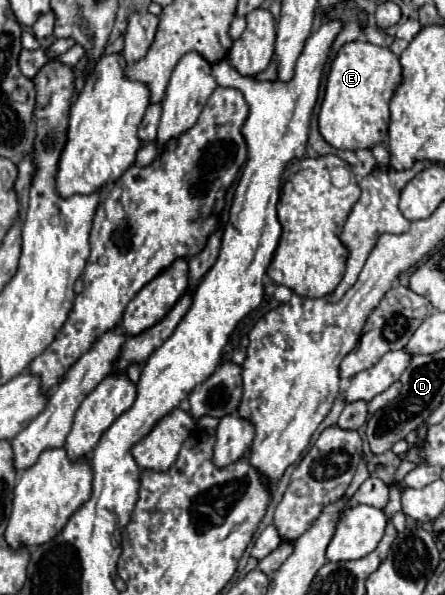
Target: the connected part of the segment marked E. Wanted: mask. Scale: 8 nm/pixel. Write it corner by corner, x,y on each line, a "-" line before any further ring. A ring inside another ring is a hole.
352,41
346,43
336,59
332,61
328,83
326,83
326,95
320,109
320,133
322,137
336,149
370,149
374,145
380,145
388,139
388,125
390,125
390,111
388,103
402,83
402,67
398,63
398,57
388,47
378,47
368,41

